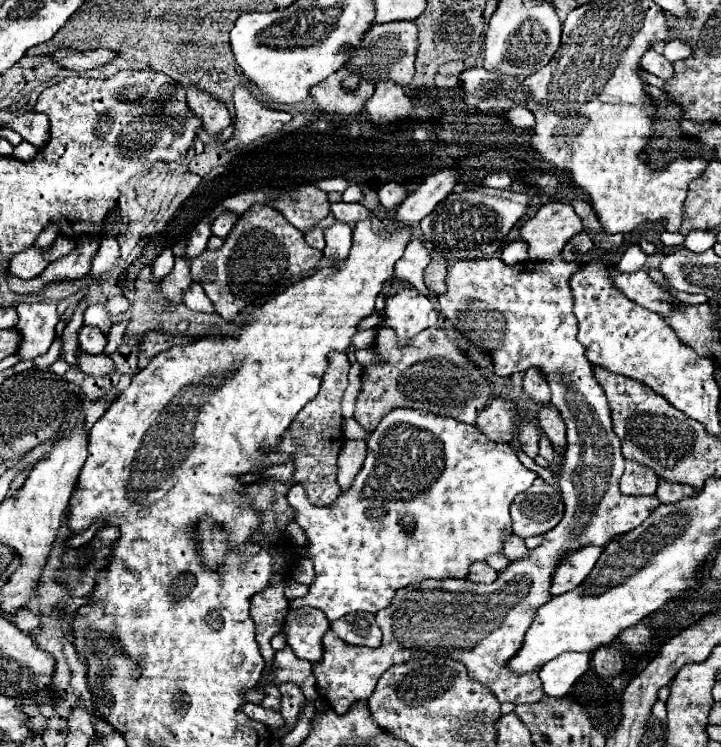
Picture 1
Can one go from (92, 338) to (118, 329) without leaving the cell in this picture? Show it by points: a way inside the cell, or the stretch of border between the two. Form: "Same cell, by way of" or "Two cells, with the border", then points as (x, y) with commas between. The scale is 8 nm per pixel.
Two cells, with the border (104, 354), (104, 350), (106, 349), (106, 345), (108, 343), (108, 339), (106, 336)

